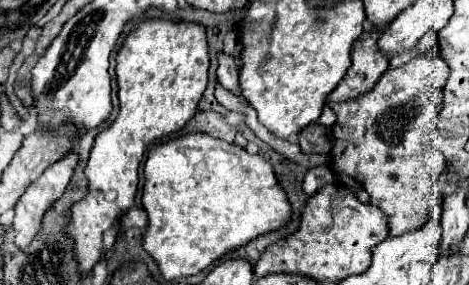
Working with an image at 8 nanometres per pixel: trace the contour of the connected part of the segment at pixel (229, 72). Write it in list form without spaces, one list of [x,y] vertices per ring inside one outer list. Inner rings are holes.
[[[223,51],[217,53],[217,79],[219,83],[229,89],[229,91],[237,91],[241,95],[241,89],[239,89],[239,75],[237,75],[237,69],[235,69],[235,61],[233,57],[225,55]]]

